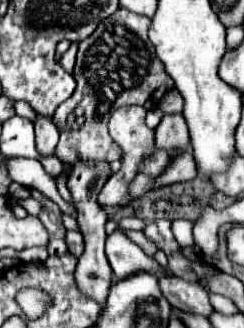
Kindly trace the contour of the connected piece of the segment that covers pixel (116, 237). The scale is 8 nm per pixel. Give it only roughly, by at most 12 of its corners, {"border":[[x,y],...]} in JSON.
{"border":[[121,229],[107,235],[105,253],[123,279],[135,271],[163,273]]}

